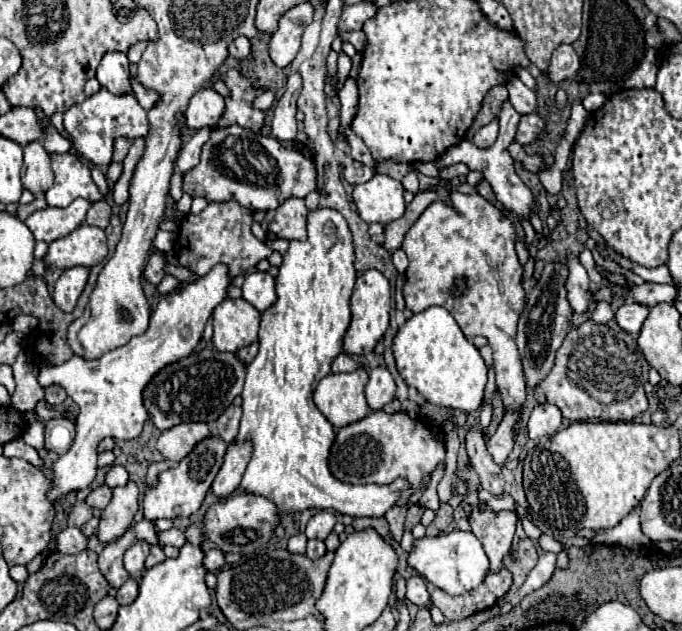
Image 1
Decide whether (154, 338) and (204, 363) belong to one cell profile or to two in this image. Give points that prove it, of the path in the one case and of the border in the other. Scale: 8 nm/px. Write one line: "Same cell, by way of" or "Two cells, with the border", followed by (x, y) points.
Two cells, with the border (149, 417), (149, 411), (146, 411), (144, 403), (144, 391), (147, 389), (150, 381), (163, 368), (183, 360), (183, 358), (192, 354), (199, 347)

